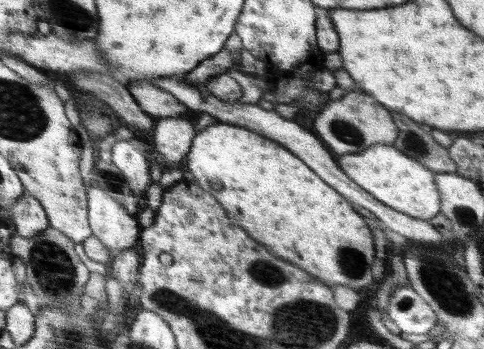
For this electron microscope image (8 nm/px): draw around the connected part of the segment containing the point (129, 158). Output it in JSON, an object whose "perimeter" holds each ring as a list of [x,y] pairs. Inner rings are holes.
{"perimeter":[[[140,137],[126,141],[120,140],[112,149],[113,162],[125,175],[144,209],[146,209],[148,192],[154,183],[147,149],[144,139]]]}

